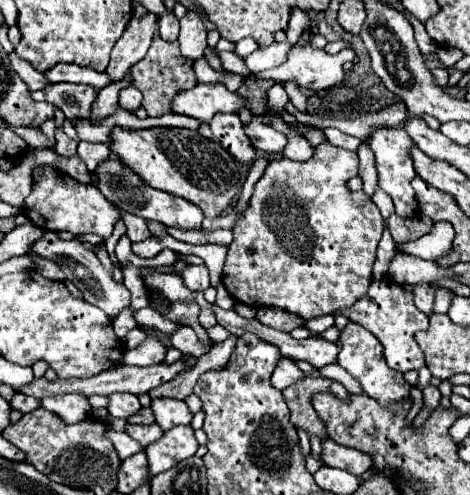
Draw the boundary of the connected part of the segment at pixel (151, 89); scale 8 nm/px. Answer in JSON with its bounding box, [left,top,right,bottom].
[127,36,199,118]

